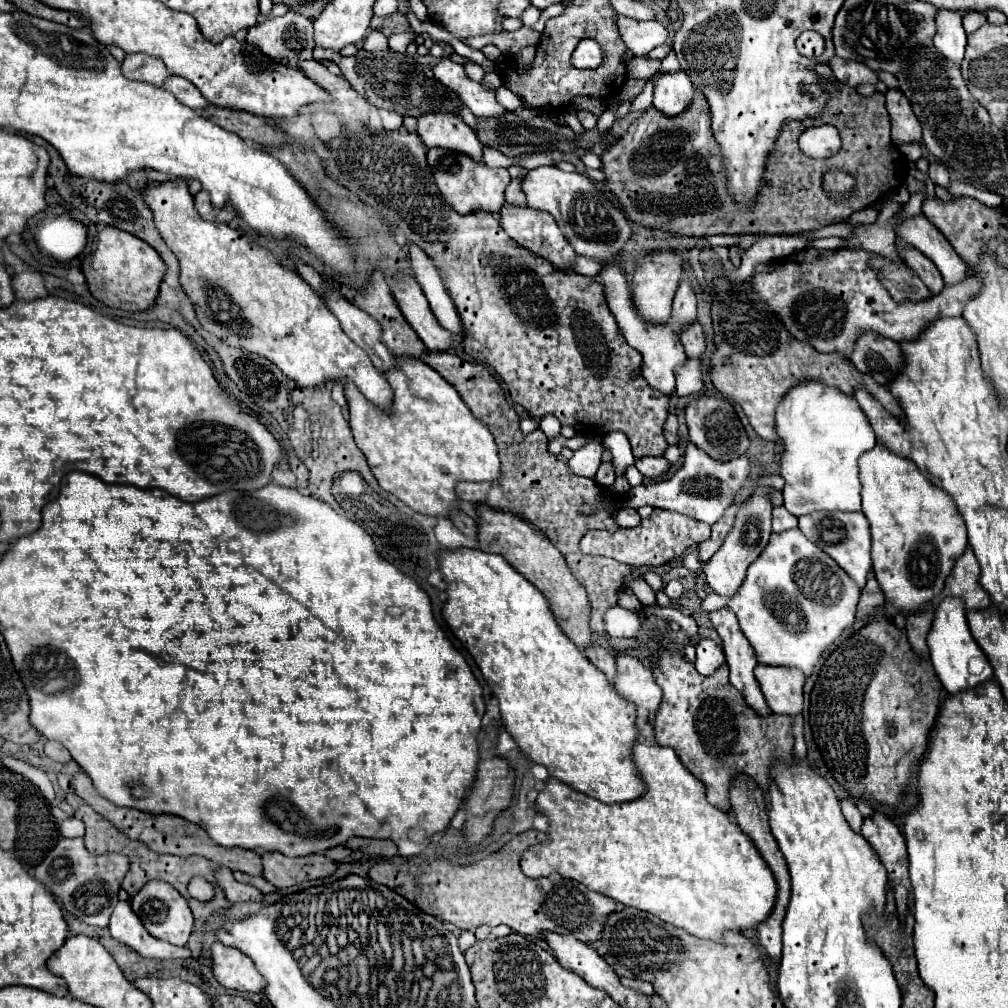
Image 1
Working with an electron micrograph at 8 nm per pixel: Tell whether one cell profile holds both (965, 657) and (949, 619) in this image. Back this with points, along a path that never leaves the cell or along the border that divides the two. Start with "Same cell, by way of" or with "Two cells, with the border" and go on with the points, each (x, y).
Same cell, by way of (950, 640)

